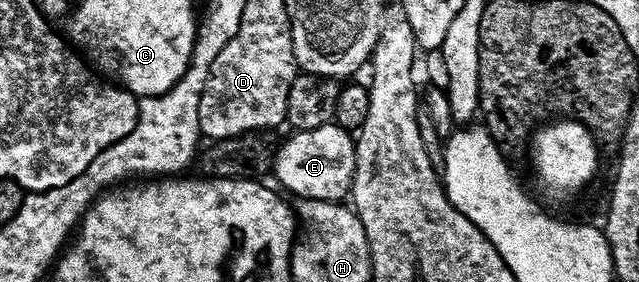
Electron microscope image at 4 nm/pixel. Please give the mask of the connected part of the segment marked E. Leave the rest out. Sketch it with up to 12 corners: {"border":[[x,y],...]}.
{"border":[[335,123],[296,131],[274,153],[281,190],[343,202],[356,142]]}

